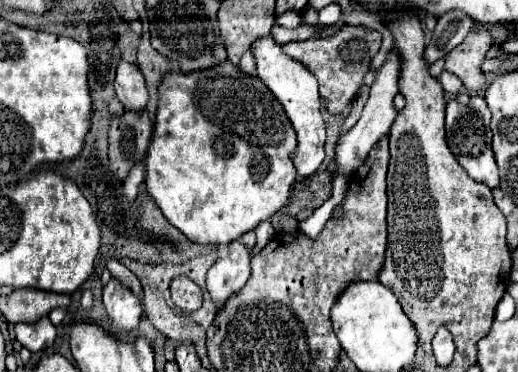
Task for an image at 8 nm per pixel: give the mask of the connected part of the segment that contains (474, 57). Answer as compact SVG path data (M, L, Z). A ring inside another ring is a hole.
M487 26L471 30L469 36L463 40L463 44L453 48L445 56L445 70L459 76L459 80L465 84L467 90L479 92L485 86L485 74L481 70L481 64L485 60L491 42L493 40Z

